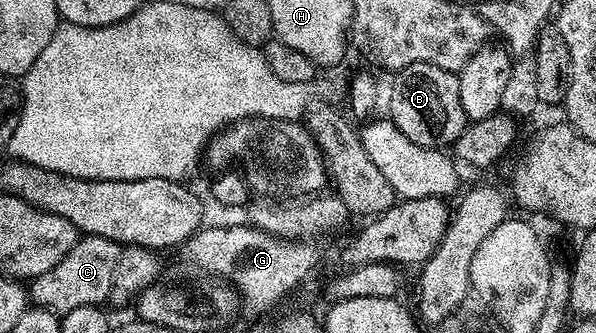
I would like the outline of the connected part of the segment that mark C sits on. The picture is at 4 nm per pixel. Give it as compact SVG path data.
M83 235L68 250L66 257L46 274L35 276L28 284L28 296L39 308L61 314L76 306L98 306L109 297L112 273L116 268L119 245L115 240Z

